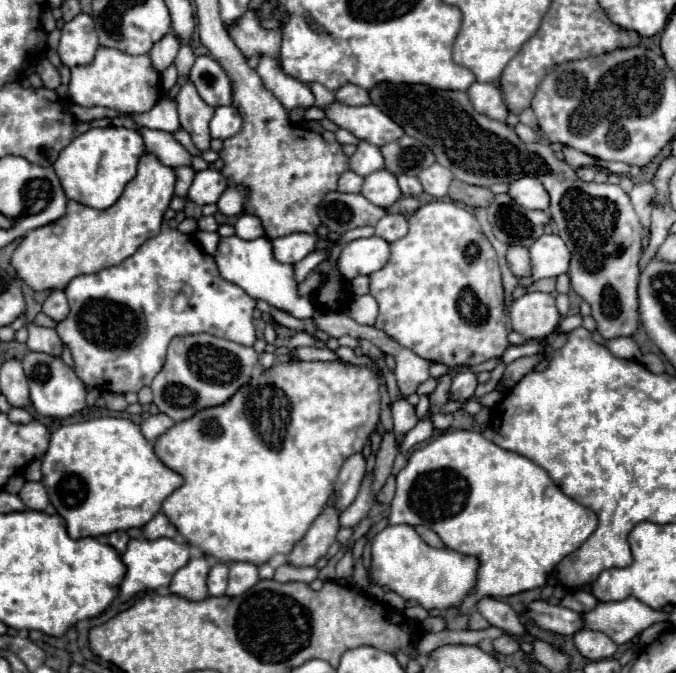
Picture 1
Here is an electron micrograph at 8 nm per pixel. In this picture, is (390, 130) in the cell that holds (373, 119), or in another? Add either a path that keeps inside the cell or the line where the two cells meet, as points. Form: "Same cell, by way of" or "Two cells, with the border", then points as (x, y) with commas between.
Same cell, by way of (383, 122)

